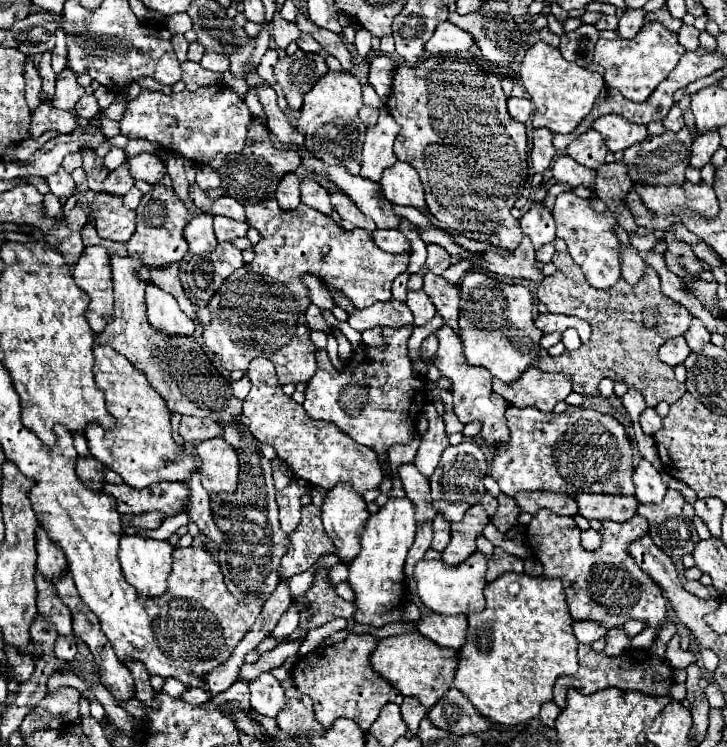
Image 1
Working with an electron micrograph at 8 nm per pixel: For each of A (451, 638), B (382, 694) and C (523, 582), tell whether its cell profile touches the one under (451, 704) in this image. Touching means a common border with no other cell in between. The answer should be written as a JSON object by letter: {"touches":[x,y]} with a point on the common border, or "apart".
{"A":"apart","B":"apart","C":{"touches":[472,704]}}

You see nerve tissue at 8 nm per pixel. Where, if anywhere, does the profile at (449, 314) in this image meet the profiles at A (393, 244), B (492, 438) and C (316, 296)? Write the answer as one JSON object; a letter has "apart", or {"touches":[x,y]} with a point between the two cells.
{"A":"apart","B":{"touches":[452,330]},"C":"apart"}

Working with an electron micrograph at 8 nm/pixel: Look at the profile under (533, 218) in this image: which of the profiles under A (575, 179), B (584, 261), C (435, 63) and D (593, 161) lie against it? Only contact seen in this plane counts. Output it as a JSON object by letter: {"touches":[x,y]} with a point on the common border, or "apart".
{"A":"apart","B":{"touches":[554,223]},"C":{"touches":[520,227]},"D":"apart"}

